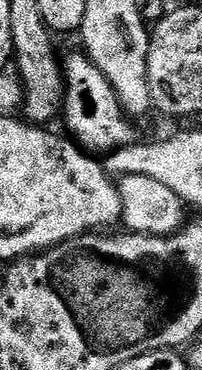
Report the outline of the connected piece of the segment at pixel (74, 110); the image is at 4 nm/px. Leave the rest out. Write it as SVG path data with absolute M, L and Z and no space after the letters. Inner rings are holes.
M77 51L68 62L62 65L64 78L64 102L62 119L68 124L67 132L71 140L81 149L92 155L107 155L117 149L125 149L137 140L132 130L129 114L118 103L118 95L114 95L114 87L98 71L93 61L89 61L83 52Z

